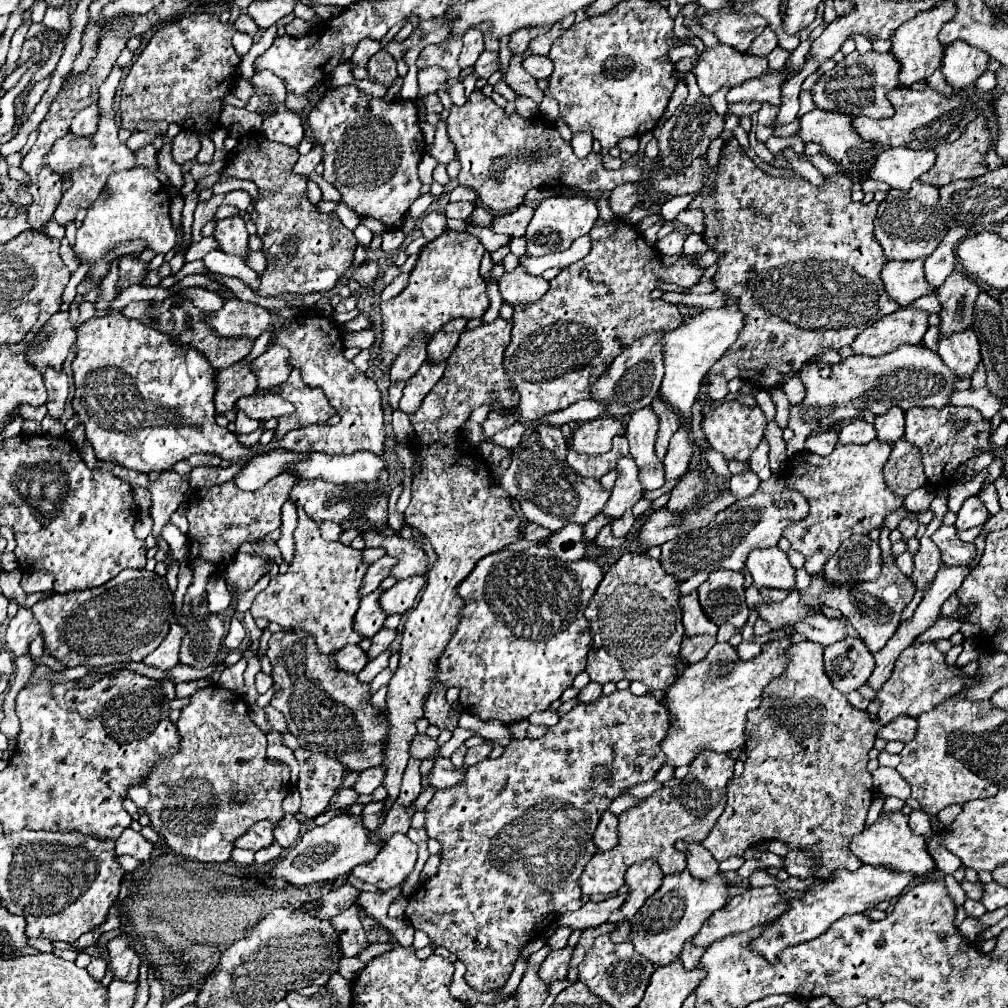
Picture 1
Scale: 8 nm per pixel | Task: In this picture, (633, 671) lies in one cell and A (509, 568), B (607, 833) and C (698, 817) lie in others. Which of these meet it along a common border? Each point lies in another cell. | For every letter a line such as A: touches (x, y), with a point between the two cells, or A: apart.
A: touches (589, 622)
B: apart
C: apart

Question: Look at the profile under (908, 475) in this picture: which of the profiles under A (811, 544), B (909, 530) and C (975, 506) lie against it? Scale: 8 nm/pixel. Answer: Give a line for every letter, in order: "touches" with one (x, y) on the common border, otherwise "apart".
A: touches (883, 476)
B: apart
C: apart

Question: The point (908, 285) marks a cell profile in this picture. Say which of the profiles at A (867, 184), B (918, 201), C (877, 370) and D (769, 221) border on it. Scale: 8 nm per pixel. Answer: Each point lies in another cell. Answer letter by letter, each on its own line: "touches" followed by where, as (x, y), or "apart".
A: apart
B: touches (905, 260)
C: apart
D: touches (884, 287)

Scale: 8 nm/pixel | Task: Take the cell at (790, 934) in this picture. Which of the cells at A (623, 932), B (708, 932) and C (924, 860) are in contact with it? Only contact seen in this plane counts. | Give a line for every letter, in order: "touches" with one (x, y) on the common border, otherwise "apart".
A: apart
B: touches (778, 915)
C: touches (889, 869)

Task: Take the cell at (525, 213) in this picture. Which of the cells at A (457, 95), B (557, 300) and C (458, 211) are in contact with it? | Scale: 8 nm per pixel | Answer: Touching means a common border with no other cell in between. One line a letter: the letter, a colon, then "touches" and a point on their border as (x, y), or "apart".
A: apart
B: apart
C: apart

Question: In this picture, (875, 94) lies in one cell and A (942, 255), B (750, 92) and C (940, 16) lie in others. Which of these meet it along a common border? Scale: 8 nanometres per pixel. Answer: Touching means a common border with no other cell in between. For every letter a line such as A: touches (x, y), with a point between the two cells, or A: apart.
A: apart
B: apart
C: touches (898, 67)

